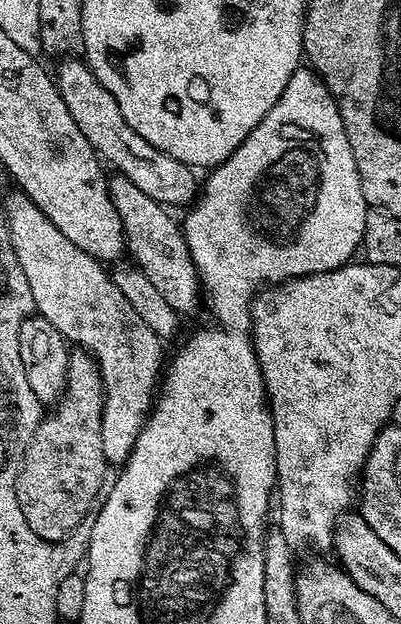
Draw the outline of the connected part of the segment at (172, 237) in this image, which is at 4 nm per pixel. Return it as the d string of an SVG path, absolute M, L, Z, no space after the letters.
M116 173L109 178L108 192L112 195L118 217L122 217L122 229L127 254L132 254L131 262L139 267L146 278L158 289L158 294L170 304L170 309L187 313L202 303L200 278L192 264L190 249L184 240L184 232L178 219L169 208L158 201L146 197L134 181Z

